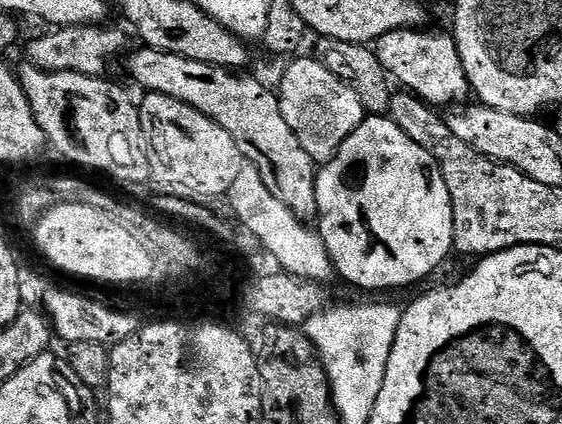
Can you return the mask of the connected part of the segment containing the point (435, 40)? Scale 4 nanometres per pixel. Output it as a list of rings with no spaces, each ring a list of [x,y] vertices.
[[[429,28],[395,30],[386,32],[375,44],[374,49],[382,68],[393,79],[401,82],[405,91],[411,92],[433,108],[464,104],[469,101],[470,91],[462,60],[458,56],[456,39],[451,33],[435,34]]]

